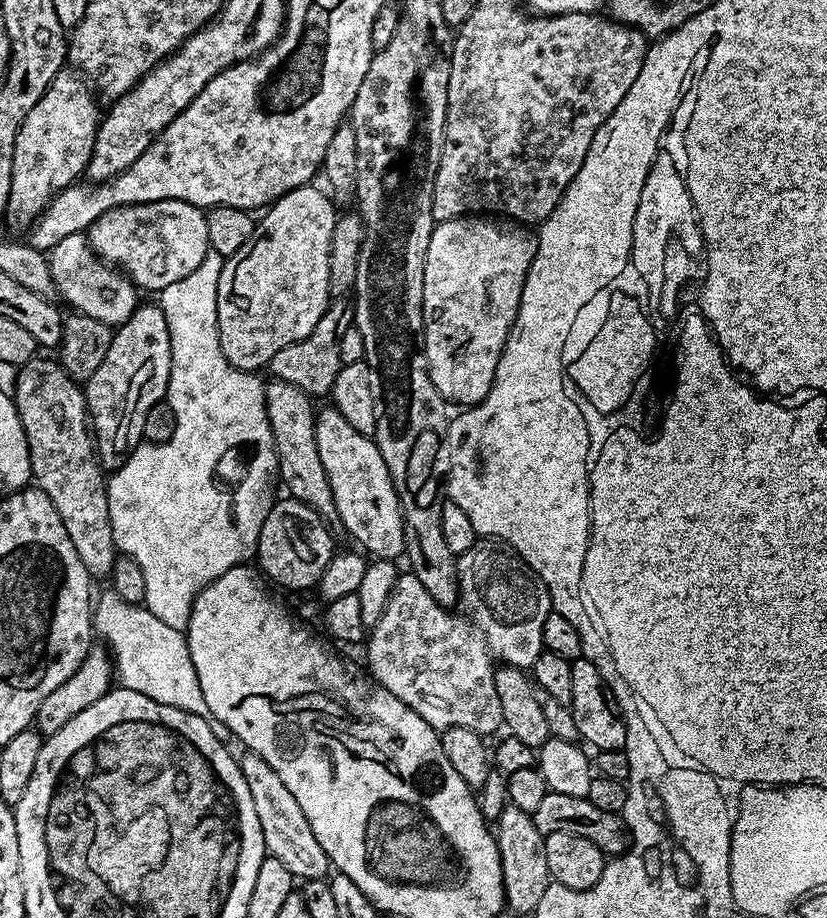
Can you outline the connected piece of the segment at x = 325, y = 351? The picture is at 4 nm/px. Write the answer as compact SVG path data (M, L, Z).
M348 298L333 299L322 314L318 326L314 326L314 330L306 334L306 338L278 350L278 354L274 354L274 358L270 358L270 362L266 365L267 371L272 371L275 379L300 388L308 397L327 397L334 386L334 378L338 378L342 367L340 339L353 324L353 301Z

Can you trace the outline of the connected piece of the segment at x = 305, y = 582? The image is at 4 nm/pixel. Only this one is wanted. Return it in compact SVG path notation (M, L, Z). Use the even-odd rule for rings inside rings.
M291 498L277 499L270 514L266 514L266 522L262 522L256 543L255 563L273 585L281 584L292 592L300 592L303 588L315 589L322 578L322 570L326 570L334 555L331 530L328 521L310 506Z

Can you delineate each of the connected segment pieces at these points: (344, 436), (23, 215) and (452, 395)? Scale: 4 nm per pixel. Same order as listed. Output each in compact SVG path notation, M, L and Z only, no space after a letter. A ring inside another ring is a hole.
M334 407L320 408L315 417L318 453L333 491L339 527L344 527L369 557L399 561L399 556L405 555L404 519L390 470L382 462L375 439L358 434Z
M61 70L50 82L46 94L38 98L38 106L26 114L22 130L18 130L18 142L14 142L14 174L10 178L10 202L2 213L12 228L31 229L40 219L41 212L47 208L55 193L63 188L73 187L79 176L85 175L96 142L96 130L102 119L101 109L96 109L97 97L87 79L75 70Z
M469 214L467 216L457 216L455 220L442 220L439 221L433 227L432 237L430 238L430 246L426 250L426 262L424 263L424 353L426 354L426 358L428 359L428 373L430 374L430 378L434 382L434 386L439 390L440 395L444 397L445 401L451 403L464 404L460 406L468 406L473 402L479 402L486 398L486 394L488 393L488 389L490 385L494 382L494 374L496 373L496 361L502 358L502 350L504 349L504 341L506 337L510 334L510 330L512 329L512 321L515 320L516 315L518 314L518 306L520 305L520 285L522 281L526 278L526 274L528 273L528 266L530 263L530 258L535 256L536 254L536 242L535 239L530 238L528 240L528 236L521 228L521 225L516 222L505 222L500 218L489 218L484 214Z

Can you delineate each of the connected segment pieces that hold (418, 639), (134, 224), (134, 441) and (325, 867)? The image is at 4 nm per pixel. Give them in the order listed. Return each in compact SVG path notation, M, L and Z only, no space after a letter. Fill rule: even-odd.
M477 539L474 547L457 559L456 573L460 579L459 603L462 608L464 604L473 625L467 624L460 616L452 616L456 614L438 602L429 600L426 586L422 586L416 576L397 575L394 590L386 602L386 610L382 610L382 618L378 618L366 640L366 668L373 680L390 690L394 698L402 698L402 702L406 702L406 706L422 717L431 728L443 730L466 726L466 730L474 730L488 738L491 732L501 731L504 723L502 706L498 706L498 694L494 690L494 663L488 657L488 648L505 665L531 669L532 663L544 651L542 622L546 622L552 611L552 603L542 578L534 574L527 562L502 540Z
M181 200L125 204L123 208L115 208L99 216L86 235L88 245L104 263L123 270L137 289L144 291L145 288L152 294L158 294L163 288L170 286L170 282L178 282L178 278L186 278L186 274L191 274L198 267L198 262L202 262L202 258L206 258L206 254L210 251L205 213Z
M141 303L125 324L113 331L110 350L106 350L102 366L98 366L98 370L94 370L94 374L83 385L84 401L96 442L96 454L105 469L115 470L123 466L126 458L130 458L133 450L144 440L146 410L167 397L171 365L170 330L166 330L166 314L160 309L159 303Z
M251 754L244 756L241 757L239 765L246 786L249 787L250 798L253 799L254 810L257 811L259 826L262 827L265 851L285 863L295 879L303 881L325 879L331 864L306 821L301 806L298 802L294 802L294 794L291 794L286 786L282 786L278 774L274 774L274 770L270 770L269 764L260 756Z

